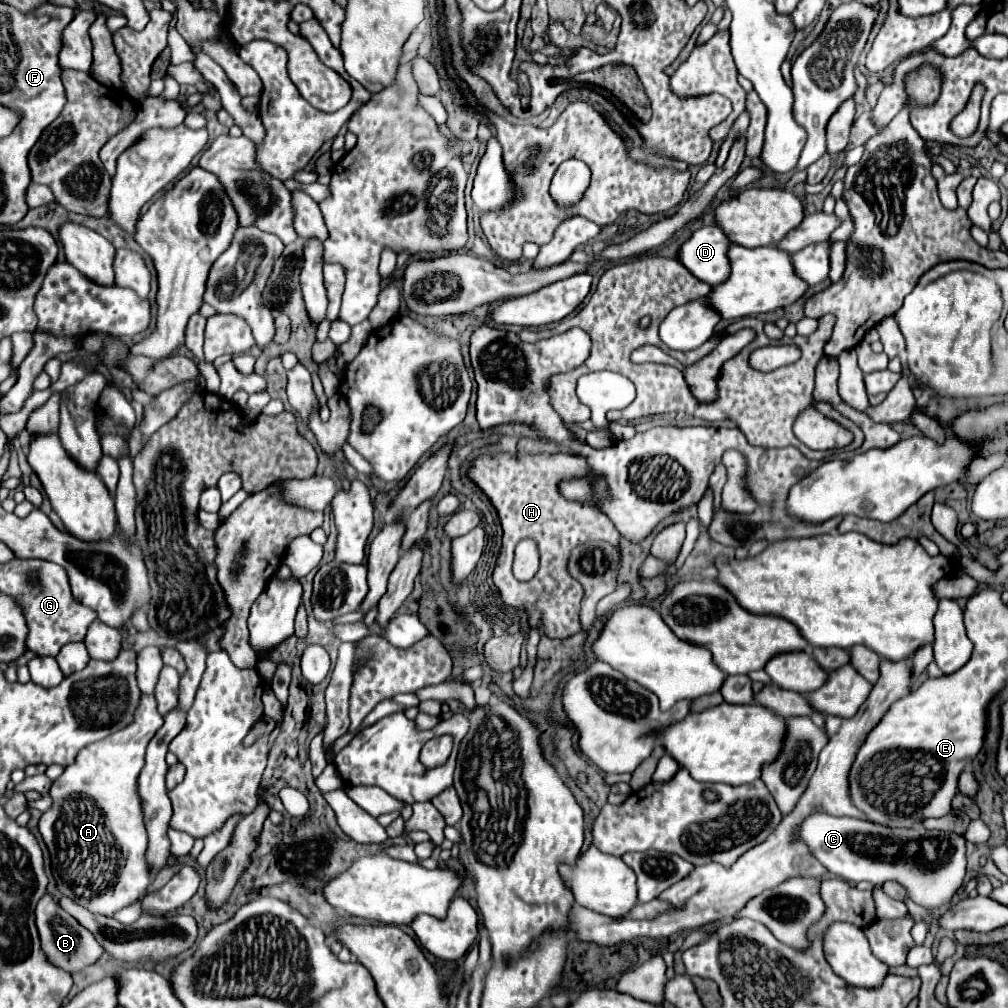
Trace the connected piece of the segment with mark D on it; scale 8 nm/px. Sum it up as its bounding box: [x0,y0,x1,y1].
[678,226,730,286]

